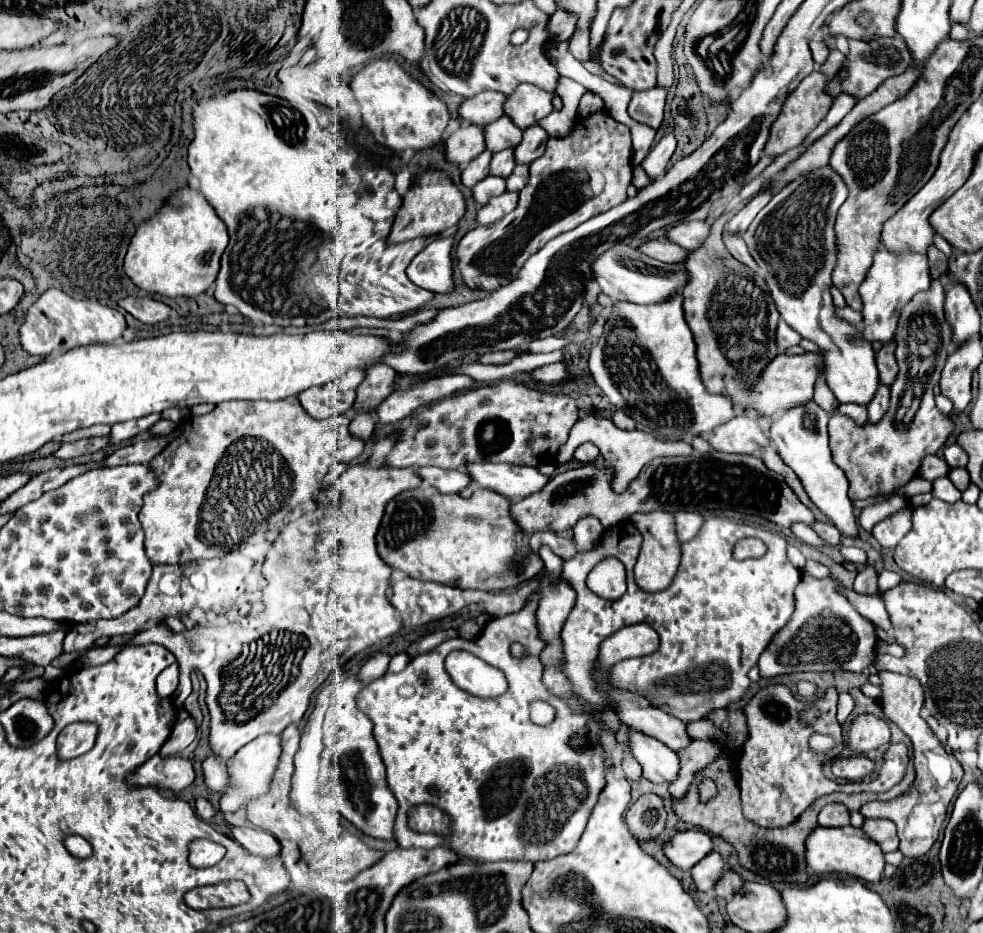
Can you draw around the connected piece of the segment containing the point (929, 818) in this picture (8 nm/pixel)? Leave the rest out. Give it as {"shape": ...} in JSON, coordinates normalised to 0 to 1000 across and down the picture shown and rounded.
{"shape":[[[894,721],[896,728],[896,760],[902,771],[906,771],[929,796],[929,816],[931,816],[931,839],[929,844],[906,856],[906,859],[886,859],[876,865],[878,876],[886,878],[906,878],[913,884],[913,895],[917,899],[915,912],[921,919],[937,919],[941,916],[947,906],[953,901],[955,889],[963,876],[963,865],[967,861],[967,854],[974,848],[974,841],[980,833],[980,824],[976,816],[961,807],[961,803],[955,798],[953,790],[945,781],[945,777],[937,771],[935,762],[939,758],[939,736],[921,723],[913,721]]]}

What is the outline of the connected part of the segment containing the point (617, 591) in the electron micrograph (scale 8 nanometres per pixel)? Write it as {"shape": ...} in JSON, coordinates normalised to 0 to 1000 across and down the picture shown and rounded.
{"shape":[[[611,599],[599,614],[596,626],[600,632],[617,643],[627,643],[636,636],[636,608],[630,599]]]}

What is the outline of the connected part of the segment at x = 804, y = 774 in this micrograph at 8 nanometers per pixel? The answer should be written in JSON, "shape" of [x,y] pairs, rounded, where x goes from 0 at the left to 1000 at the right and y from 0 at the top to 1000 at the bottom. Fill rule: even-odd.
{"shape":[[[780,734],[772,743],[768,743],[764,751],[756,758],[756,764],[760,768],[762,792],[752,814],[752,829],[754,829],[752,844],[754,844],[756,874],[766,882],[770,882],[772,886],[805,884],[835,852],[847,848],[862,848],[862,850],[876,848],[876,844],[868,839],[856,841],[851,837],[841,835],[835,826],[839,811],[823,801],[823,790],[827,786],[841,786],[854,796],[851,805],[856,805],[858,788],[854,781],[856,777],[849,771],[851,745],[854,745],[851,736],[841,736],[835,747],[823,751],[823,756],[835,762],[833,773],[823,781],[813,777],[813,760],[817,751],[811,749],[801,734]]]}

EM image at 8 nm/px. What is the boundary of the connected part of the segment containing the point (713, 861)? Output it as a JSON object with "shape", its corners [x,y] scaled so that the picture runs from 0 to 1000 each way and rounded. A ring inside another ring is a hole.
{"shape":[[[723,912],[723,916],[715,919],[701,936],[703,936],[703,940],[705,940],[705,944],[707,944],[707,949],[709,949],[711,955],[723,957],[725,949],[729,946],[729,942],[733,940],[733,936],[736,936],[738,929],[740,927],[733,921],[733,916],[727,914],[727,912]]]}

